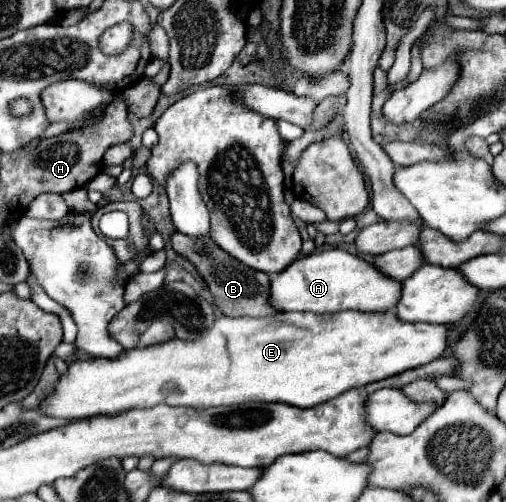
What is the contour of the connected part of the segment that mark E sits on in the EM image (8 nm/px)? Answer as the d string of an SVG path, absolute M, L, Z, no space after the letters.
M345 311L345 313L337 313L337 317L313 317L313 313L275 313L275 315L267 315L263 319L253 319L253 317L219 317L209 329L205 329L201 335L197 335L195 339L169 339L157 345L149 345L149 347L135 347L129 351L123 351L121 355L107 359L107 357L95 357L95 359L77 359L67 363L67 371L59 373L59 379L55 381L53 391L41 399L39 403L39 411L47 417L59 417L59 419L89 419L95 415L115 415L121 411L129 411L129 409L149 409L155 405L169 405L169 407L193 407L197 411L201 409L209 409L209 407L219 407L219 405L241 405L241 403L287 403L293 407L315 407L323 401L329 401L349 389L361 389L373 381L381 381L387 377L393 377L401 371L425 365L433 359L437 359L443 351L445 351L445 325L431 325L431 323L405 323L401 319L397 319L395 313L353 313L353 311Z

